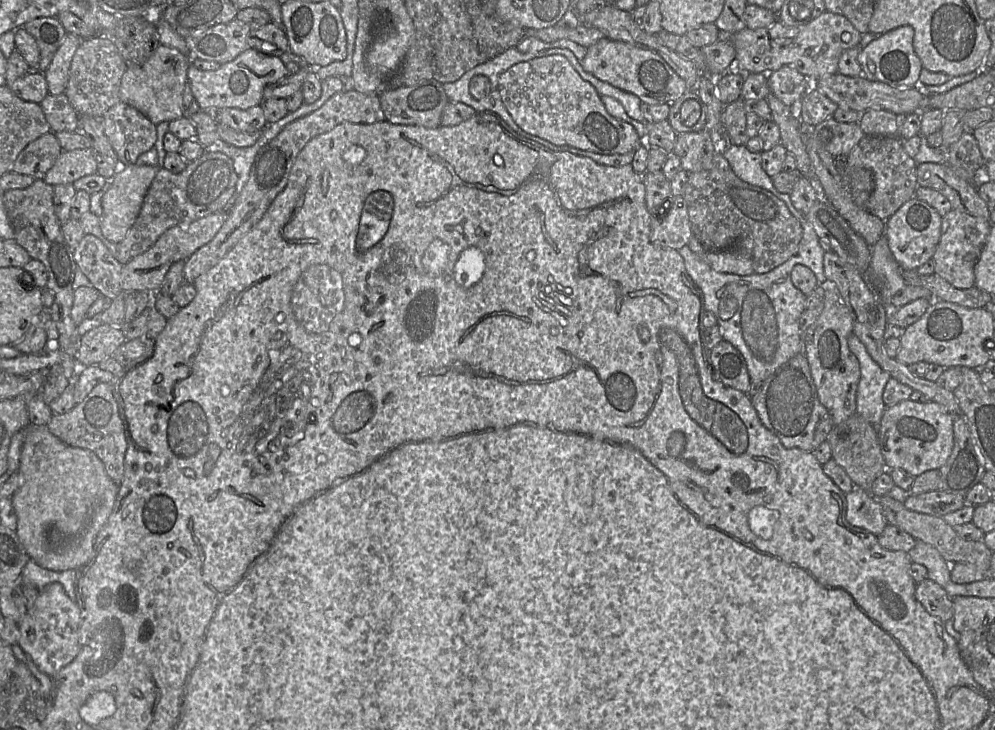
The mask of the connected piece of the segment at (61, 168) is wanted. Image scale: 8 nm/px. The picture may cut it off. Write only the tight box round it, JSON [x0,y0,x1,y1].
[43,149,96,186]

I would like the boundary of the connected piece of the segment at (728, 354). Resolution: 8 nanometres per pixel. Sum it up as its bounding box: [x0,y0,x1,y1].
[709,340,751,394]

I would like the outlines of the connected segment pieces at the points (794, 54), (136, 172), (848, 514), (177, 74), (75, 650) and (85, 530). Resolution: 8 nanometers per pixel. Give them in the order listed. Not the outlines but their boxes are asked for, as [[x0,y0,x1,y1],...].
[[723,10,861,81],[101,166,158,243],[845,488,888,536],[119,45,190,125],[17,582,80,678],[13,424,119,571]]

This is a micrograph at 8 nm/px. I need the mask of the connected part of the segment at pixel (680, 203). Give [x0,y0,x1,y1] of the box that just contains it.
[651,195,693,250]

